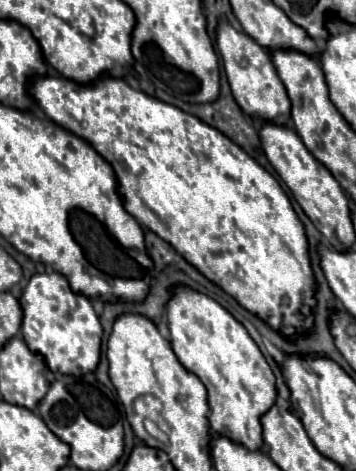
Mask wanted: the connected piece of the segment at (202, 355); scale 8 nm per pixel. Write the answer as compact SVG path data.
M192 288L174 290L168 302L168 328L174 354L208 390L212 432L248 450L264 450L260 418L276 402L276 376L246 328L218 302Z

